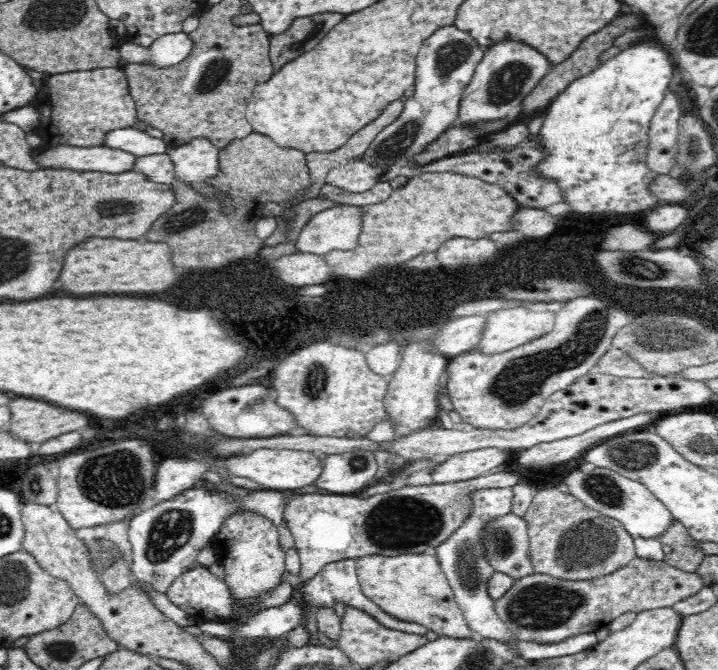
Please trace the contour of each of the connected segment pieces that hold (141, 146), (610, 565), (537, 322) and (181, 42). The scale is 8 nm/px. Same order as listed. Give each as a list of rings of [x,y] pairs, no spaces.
[[[120,128],[106,134],[105,146],[119,148],[136,156],[150,156],[166,153],[168,144],[160,138],[152,138],[146,132],[134,128]]]
[[[544,484],[523,516],[528,523],[530,559],[535,572],[562,580],[590,580],[612,574],[637,558],[633,536],[620,522],[586,507],[561,486]]]
[[[528,307],[500,309],[487,313],[487,325],[478,344],[485,354],[498,354],[506,352],[519,345],[533,341],[542,335],[548,334],[555,325],[555,313],[552,311],[534,311]]]
[[[180,32],[160,36],[150,46],[141,46],[135,42],[120,45],[120,57],[132,64],[146,64],[153,69],[166,69],[183,63],[192,50],[192,40]]]

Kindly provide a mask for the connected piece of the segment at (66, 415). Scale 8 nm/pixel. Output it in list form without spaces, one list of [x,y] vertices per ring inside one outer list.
[[[18,398],[12,404],[9,430],[26,442],[46,442],[67,432],[82,431],[90,420],[82,412],[56,408],[54,404]]]

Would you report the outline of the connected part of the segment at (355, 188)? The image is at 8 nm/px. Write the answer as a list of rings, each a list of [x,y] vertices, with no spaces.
[[[360,158],[330,170],[325,184],[348,190],[348,192],[366,192],[378,180],[378,171]]]

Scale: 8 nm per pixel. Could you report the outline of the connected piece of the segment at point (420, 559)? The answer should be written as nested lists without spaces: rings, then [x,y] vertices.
[[[400,554],[400,556],[364,556],[356,560],[361,591],[381,610],[403,622],[412,622],[454,639],[476,637],[462,615],[449,580],[432,554]]]

